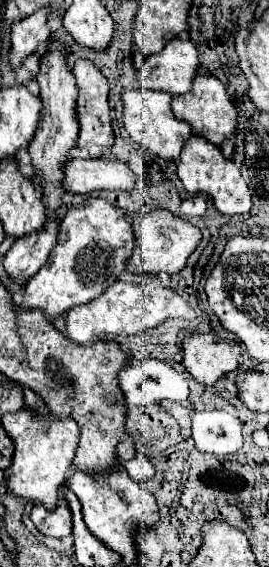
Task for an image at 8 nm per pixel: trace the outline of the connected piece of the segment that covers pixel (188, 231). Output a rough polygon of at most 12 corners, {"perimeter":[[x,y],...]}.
{"perimeter":[[167,208],[125,214],[133,274],[177,274],[201,230]]}

